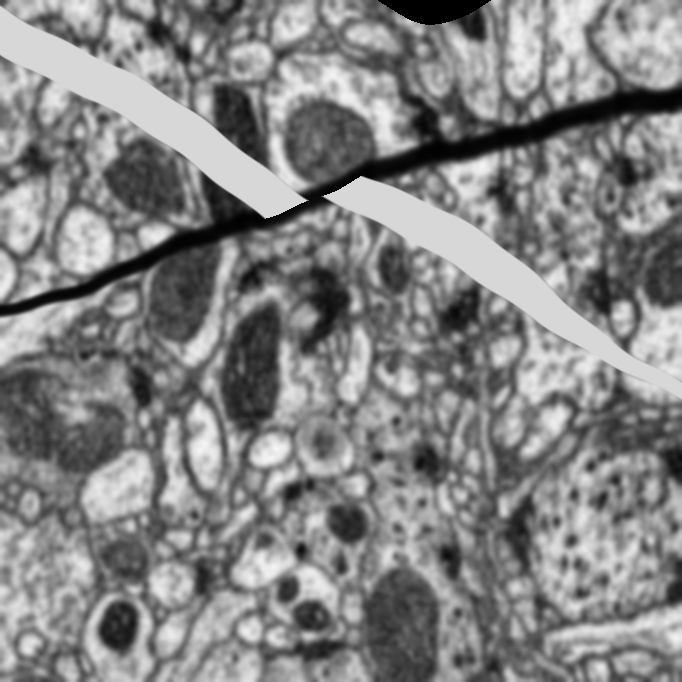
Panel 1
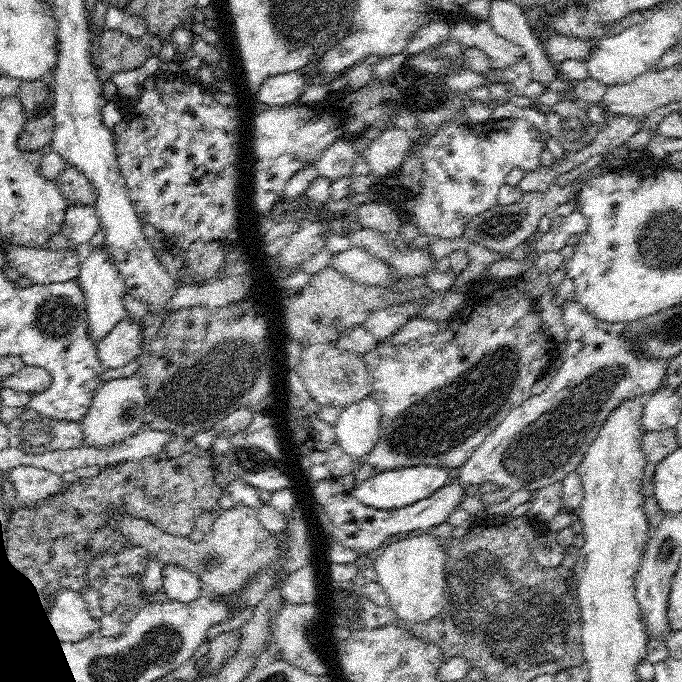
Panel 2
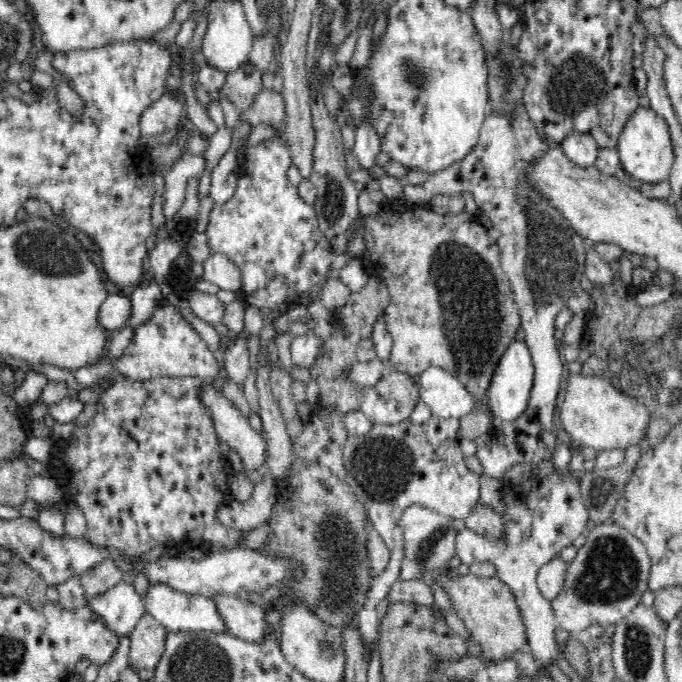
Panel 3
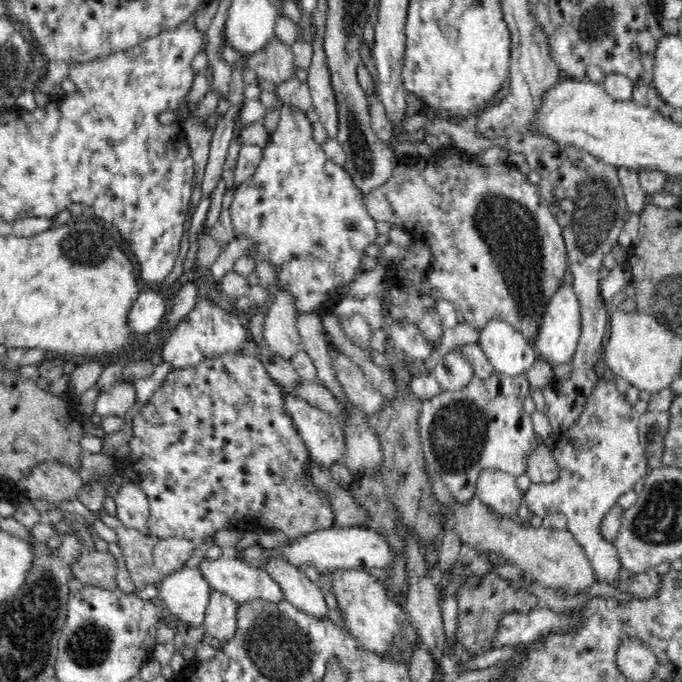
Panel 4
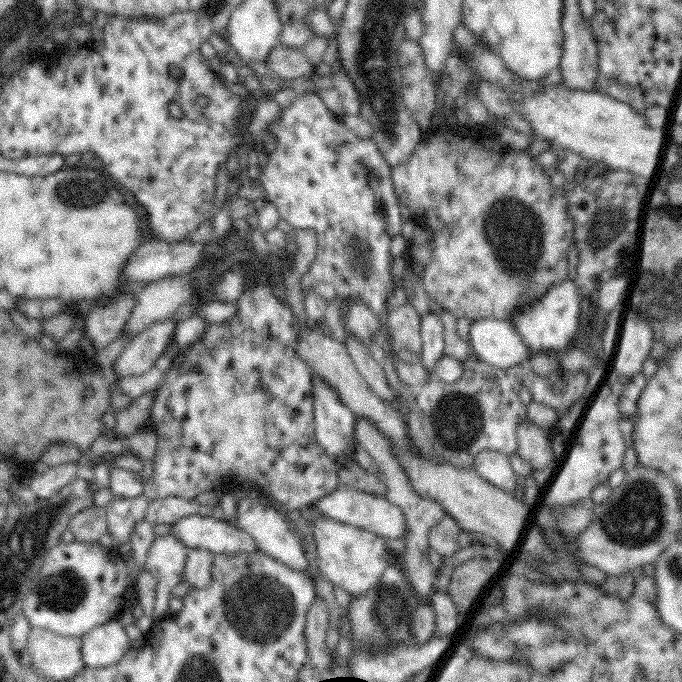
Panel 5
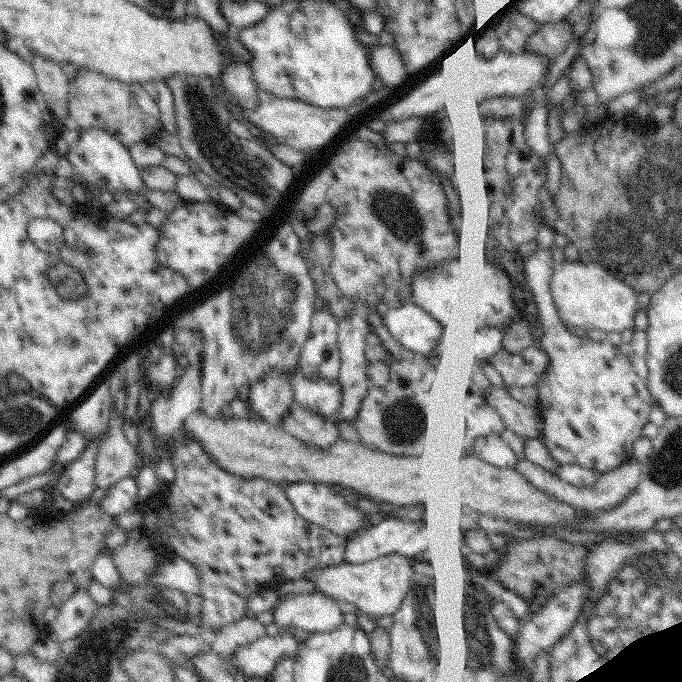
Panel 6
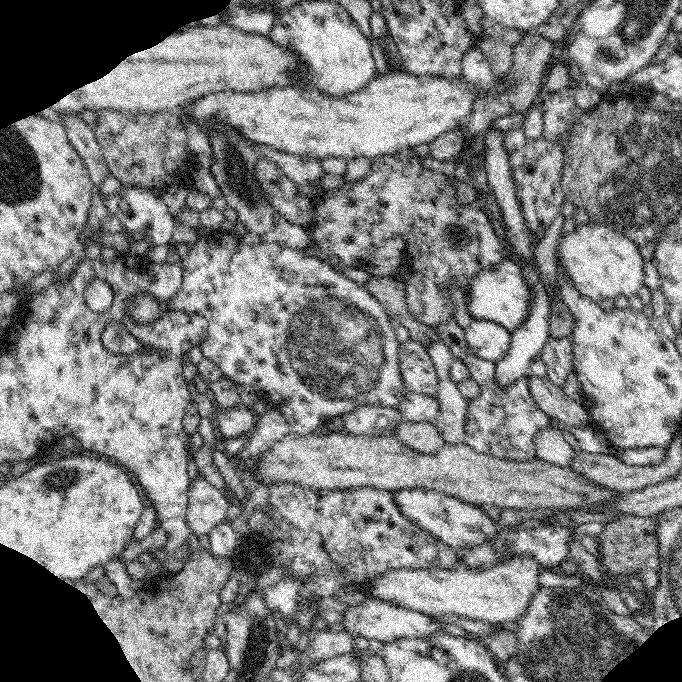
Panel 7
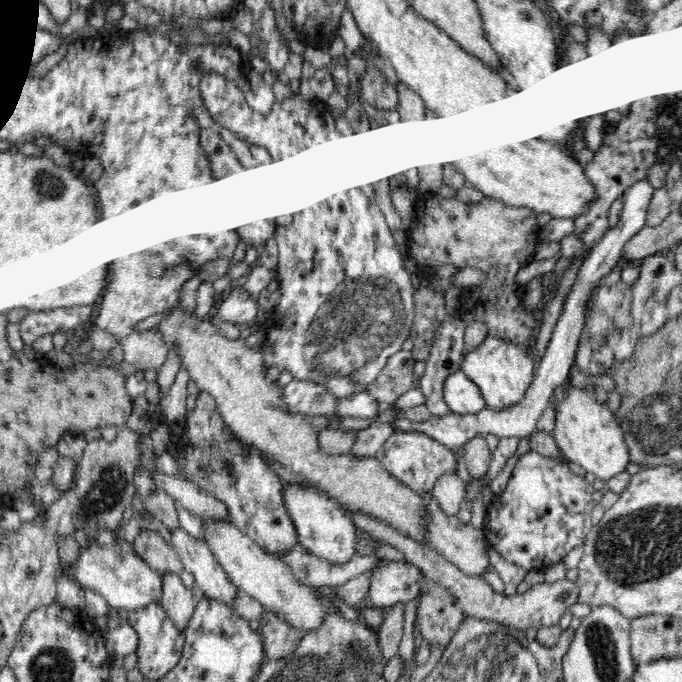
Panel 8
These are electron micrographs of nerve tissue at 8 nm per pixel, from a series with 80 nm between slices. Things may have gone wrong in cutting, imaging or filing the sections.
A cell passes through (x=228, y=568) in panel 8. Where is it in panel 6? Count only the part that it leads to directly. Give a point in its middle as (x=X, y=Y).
(x=380, y=586)

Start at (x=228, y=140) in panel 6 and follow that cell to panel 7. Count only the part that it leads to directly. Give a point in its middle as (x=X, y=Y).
(x=234, y=169)

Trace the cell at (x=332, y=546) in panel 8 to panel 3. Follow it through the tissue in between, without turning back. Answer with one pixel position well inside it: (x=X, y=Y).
(x=234, y=427)

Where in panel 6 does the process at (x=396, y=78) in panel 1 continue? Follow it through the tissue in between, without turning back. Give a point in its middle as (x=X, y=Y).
(x=305, y=51)

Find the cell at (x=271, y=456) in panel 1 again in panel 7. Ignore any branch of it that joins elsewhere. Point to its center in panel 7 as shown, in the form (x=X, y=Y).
(x=488, y=340)

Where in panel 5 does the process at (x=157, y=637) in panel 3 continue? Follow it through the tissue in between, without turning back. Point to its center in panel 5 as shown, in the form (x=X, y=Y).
(x=198, y=568)

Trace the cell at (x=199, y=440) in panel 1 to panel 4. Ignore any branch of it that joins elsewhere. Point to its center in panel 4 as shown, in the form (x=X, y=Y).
(x=557, y=338)

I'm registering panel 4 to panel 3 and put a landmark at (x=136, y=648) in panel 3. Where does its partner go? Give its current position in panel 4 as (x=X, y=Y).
(x=214, y=627)

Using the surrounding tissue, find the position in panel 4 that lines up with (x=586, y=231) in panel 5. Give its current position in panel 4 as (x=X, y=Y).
(x=576, y=227)

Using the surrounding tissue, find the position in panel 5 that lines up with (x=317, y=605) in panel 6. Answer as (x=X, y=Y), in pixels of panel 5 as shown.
(x=268, y=518)

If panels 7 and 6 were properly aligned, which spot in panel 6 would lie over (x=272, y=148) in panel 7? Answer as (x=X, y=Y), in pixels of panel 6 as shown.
(x=255, y=137)

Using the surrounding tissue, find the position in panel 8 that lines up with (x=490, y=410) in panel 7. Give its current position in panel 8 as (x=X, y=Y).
(x=423, y=439)

